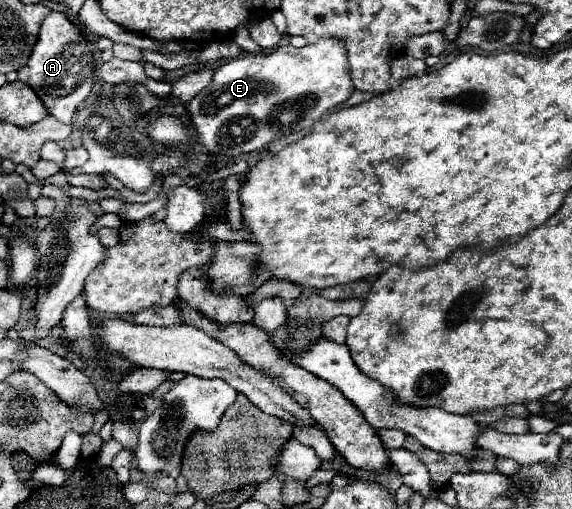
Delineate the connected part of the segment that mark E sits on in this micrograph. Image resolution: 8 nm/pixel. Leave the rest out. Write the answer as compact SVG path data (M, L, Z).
M320 38L304 48L290 44L278 46L270 54L242 54L216 68L214 80L188 104L192 124L196 126L198 140L214 156L236 158L254 150L266 148L272 140L292 134L304 128L312 128L330 108L346 102L354 92L352 78L348 72L348 52L344 38Z

